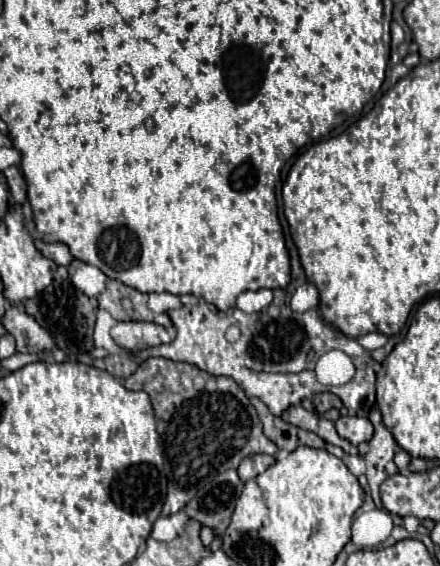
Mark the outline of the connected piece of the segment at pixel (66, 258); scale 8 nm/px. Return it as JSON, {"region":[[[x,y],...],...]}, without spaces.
{"region":[[[36,241],[36,247],[38,251],[52,259],[56,265],[70,265],[72,261],[72,255],[68,251],[68,247],[64,247],[64,243],[44,243],[44,241]]]}

